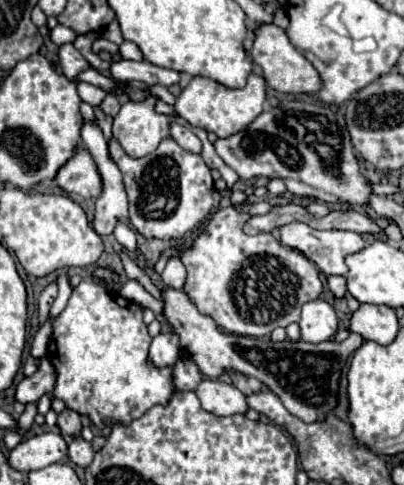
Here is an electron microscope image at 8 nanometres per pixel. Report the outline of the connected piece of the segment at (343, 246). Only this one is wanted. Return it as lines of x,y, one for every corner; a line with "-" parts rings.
289,223
281,227
281,243
301,251
323,271
323,275
345,275
345,255
365,247
365,239
359,233
317,231
305,223

